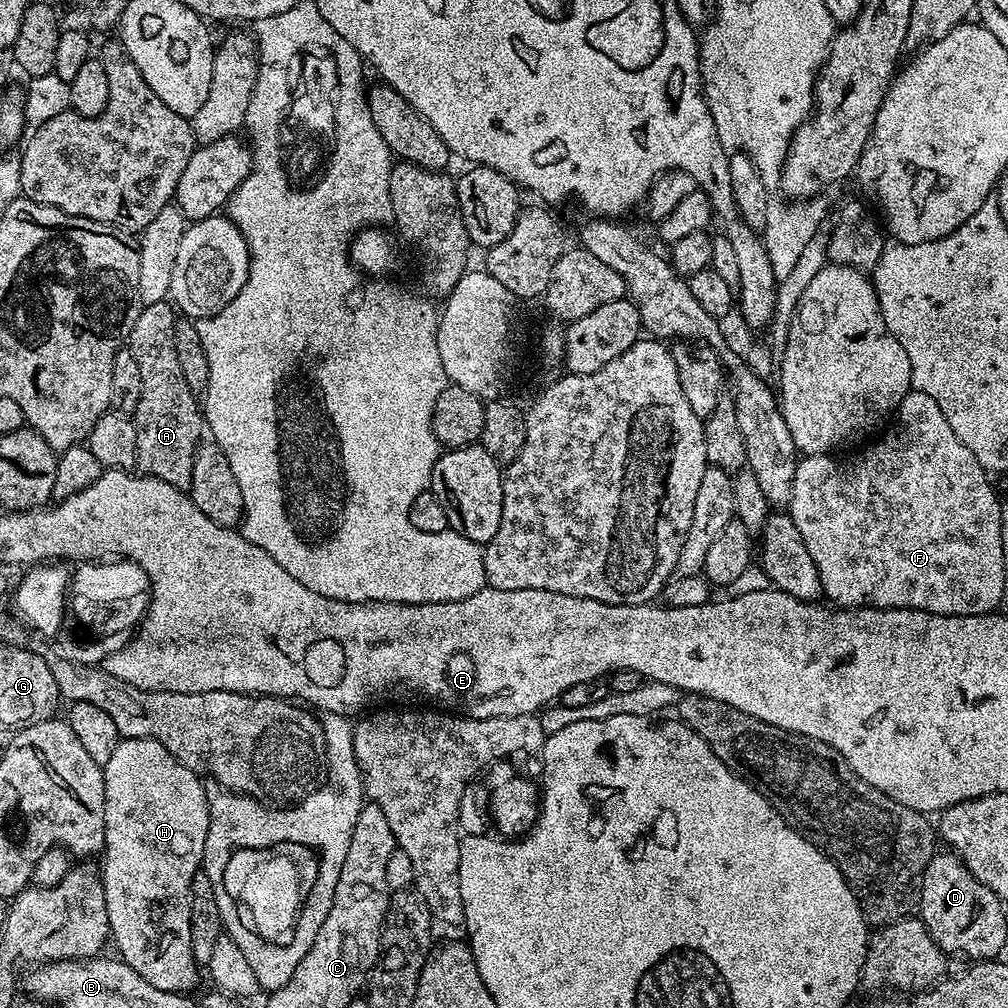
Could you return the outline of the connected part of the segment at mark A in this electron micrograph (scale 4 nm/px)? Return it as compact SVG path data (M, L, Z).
M168 300L143 305L130 330L126 346L134 354L138 370L142 373L142 398L138 398L134 413L138 430L136 468L143 475L188 490L192 486L194 454L202 443L200 435L205 435L206 425L197 393L190 390L174 350L177 319L177 309Z

